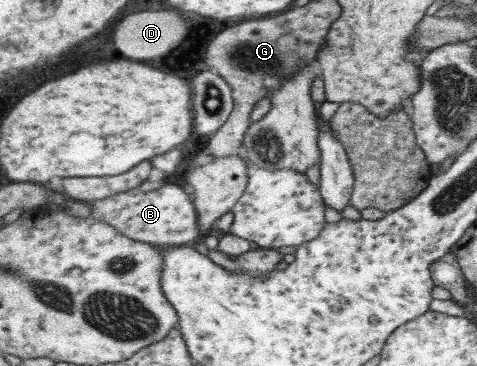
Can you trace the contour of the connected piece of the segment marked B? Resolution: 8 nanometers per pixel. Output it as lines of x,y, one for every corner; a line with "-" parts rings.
167,184
150,192
141,192
137,187
125,193
86,203
92,218
114,226
129,238
152,243
159,249
203,239
193,195
176,184

